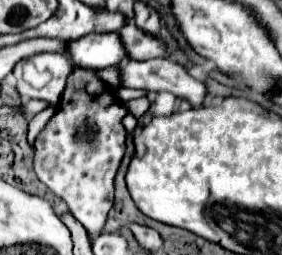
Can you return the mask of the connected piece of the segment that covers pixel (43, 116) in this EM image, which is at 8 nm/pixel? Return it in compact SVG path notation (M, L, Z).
M48 106L46 110L42 110L40 114L36 114L36 116L28 122L28 128L30 128L30 132L28 132L28 142L30 142L30 146L34 146L34 140L38 138L38 134L40 134L42 128L46 126L46 122L54 116L54 112L56 112L56 108L54 108L54 106Z

